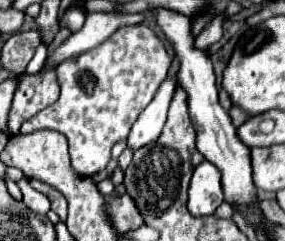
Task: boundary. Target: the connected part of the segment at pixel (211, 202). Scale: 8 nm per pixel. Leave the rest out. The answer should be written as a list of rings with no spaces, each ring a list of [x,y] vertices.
[[[203,160],[193,170],[187,208],[193,216],[211,216],[221,202],[223,202],[221,174],[219,174],[217,166]]]

